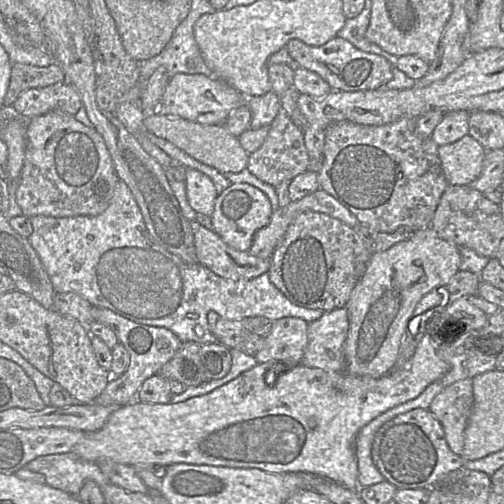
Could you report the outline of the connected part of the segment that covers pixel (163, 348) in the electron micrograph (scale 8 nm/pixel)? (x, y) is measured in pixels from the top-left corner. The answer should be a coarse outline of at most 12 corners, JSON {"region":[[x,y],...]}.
{"region":[[93,306],[94,321],[115,333],[129,365],[93,403],[136,400],[143,382],[182,342],[165,327],[140,324]]}

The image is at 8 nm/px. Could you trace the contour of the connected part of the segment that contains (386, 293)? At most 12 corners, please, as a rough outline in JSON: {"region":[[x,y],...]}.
{"region":[[432,227],[372,254],[308,323],[300,364],[389,373],[459,247]]}

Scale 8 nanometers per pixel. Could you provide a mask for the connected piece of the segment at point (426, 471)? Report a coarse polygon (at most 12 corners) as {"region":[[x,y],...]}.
{"region":[[422,408],[374,436],[371,457],[397,489],[430,489],[463,466]]}

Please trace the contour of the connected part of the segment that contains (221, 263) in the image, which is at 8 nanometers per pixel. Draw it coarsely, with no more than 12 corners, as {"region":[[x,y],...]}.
{"region":[[191,221],[197,263],[219,277],[268,273],[271,258],[228,246]]}

